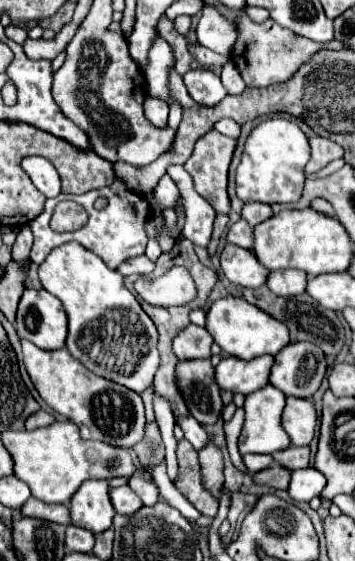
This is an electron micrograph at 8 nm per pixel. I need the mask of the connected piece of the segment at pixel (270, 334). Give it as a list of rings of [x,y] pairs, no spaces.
[[[227,296],[217,300],[207,312],[207,330],[225,354],[235,358],[257,358],[263,354],[277,354],[289,344],[289,328],[265,314],[261,308],[249,304],[245,298]]]

